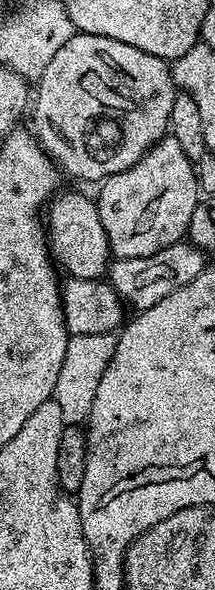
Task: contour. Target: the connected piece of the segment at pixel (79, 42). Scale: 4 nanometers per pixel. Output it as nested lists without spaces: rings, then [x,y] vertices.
[[[74,32],[71,40],[67,40],[67,44],[63,44],[63,48],[59,48],[59,52],[55,52],[55,56],[51,59],[51,64],[47,64],[43,76],[36,79],[35,101],[31,106],[31,118],[33,114],[31,129],[39,145],[45,149],[46,154],[57,163],[58,167],[68,177],[70,174],[73,178],[82,178],[85,182],[97,184],[104,179],[110,178],[115,172],[123,172],[127,168],[131,168],[131,164],[135,164],[140,160],[159,139],[168,135],[171,104],[177,93],[178,91],[173,84],[173,72],[170,63],[166,59],[151,56],[151,52],[143,52],[143,48],[131,48],[131,44],[123,44],[119,40],[111,40],[107,36]]]

